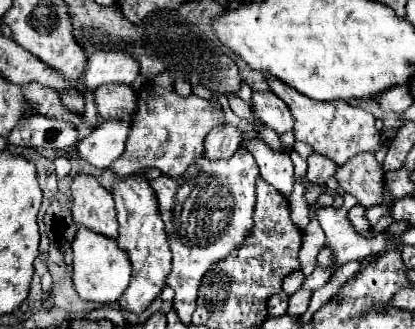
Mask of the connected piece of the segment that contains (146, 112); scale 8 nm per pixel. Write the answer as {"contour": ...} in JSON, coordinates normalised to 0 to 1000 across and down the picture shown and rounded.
{"contour":[[[395,219],[386,225],[381,237],[371,243],[357,243],[352,249],[352,267],[333,286],[333,328],[328,328],[328,347],[318,359],[318,377],[313,377],[313,413],[308,413],[308,432],[304,432],[304,462],[265,505],[265,517],[280,529],[280,535],[313,535],[323,523],[337,523],[347,511],[381,511],[390,517],[395,529],[405,535],[439,535],[448,523],[448,511],[487,474],[492,462],[492,419],[496,407],[516,389],[516,383],[530,383],[535,377],[535,347],[530,347],[530,316],[511,316],[506,304],[492,304],[492,298],[477,298],[467,286],[458,292],[429,292],[419,274],[414,274],[414,255],[419,255],[419,231],[410,219]]]}

